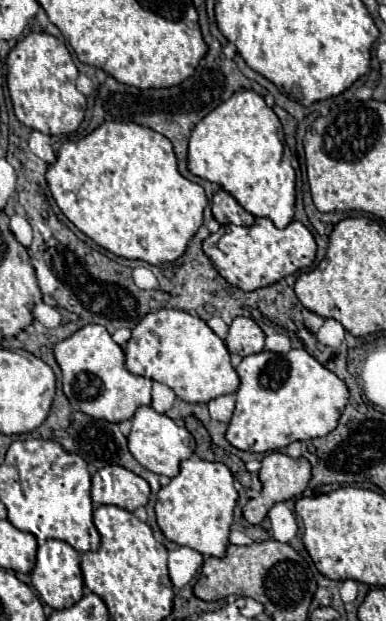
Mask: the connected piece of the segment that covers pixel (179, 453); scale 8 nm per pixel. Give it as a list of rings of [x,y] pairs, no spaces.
[[[139,407],[133,415],[133,427],[129,433],[131,455],[149,471],[165,477],[175,477],[179,473],[179,463],[189,459],[195,449],[195,439],[185,427],[177,427],[167,415],[155,413],[151,407]]]

